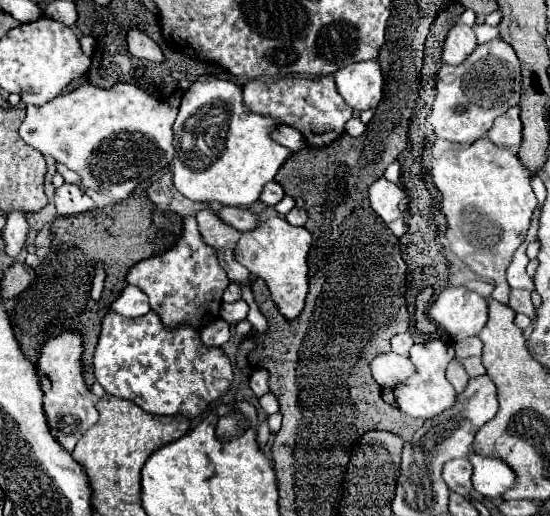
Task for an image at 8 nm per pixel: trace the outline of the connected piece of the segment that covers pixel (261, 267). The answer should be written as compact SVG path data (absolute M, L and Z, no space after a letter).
M268 218L266 222L260 224L260 228L242 234L234 250L234 258L242 266L246 266L252 272L252 276L266 280L274 302L288 320L296 318L298 312L304 308L304 298L308 294L306 256L310 244L312 244L312 236L306 228L286 224L284 218Z

